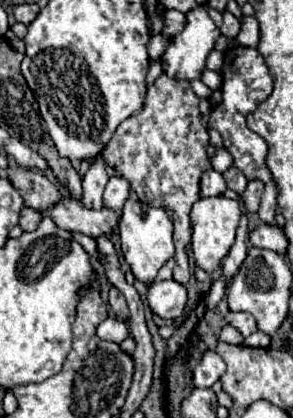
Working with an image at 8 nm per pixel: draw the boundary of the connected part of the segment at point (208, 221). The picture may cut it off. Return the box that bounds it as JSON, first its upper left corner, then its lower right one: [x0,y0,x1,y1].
[190,197,240,273]

